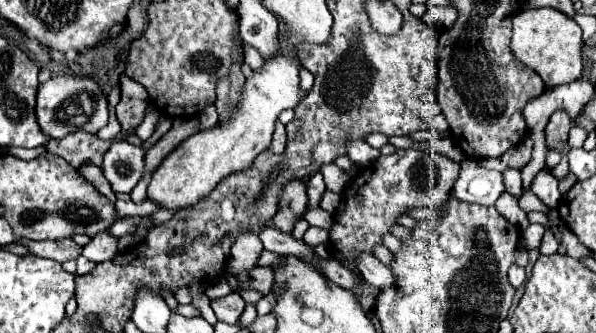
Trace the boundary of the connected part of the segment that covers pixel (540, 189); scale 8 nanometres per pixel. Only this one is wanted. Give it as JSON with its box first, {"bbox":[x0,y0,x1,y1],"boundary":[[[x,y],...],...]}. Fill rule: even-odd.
{"bbox":[530,168,562,208],"boundary":[[[546,168],[540,170],[540,172],[534,176],[530,190],[532,190],[546,206],[550,206],[550,208],[556,208],[558,202],[562,200],[562,194],[560,194],[560,190],[558,190],[558,180],[556,180],[556,178],[550,174],[550,170],[546,170]]]}

